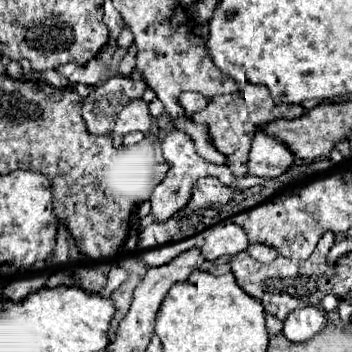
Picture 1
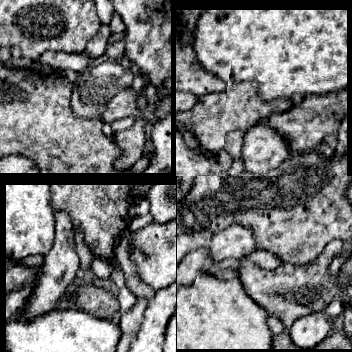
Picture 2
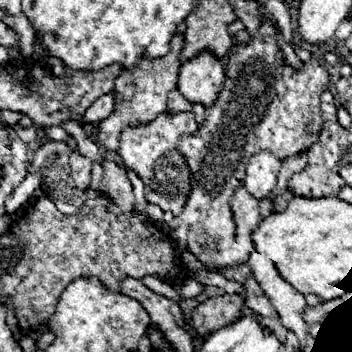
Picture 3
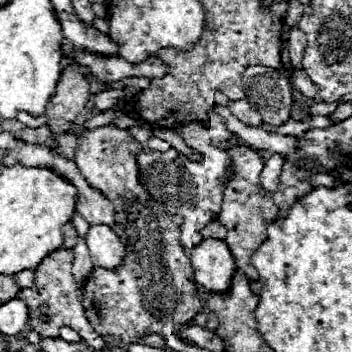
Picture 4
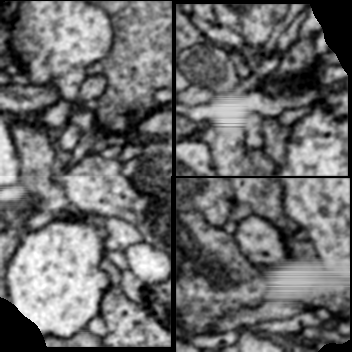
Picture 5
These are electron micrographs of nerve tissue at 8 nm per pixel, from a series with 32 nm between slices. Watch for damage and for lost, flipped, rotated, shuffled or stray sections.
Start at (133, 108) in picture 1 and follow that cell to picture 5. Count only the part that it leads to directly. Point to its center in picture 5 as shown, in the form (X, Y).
(191, 97)

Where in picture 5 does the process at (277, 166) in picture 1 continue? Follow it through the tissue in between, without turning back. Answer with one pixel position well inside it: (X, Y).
(260, 241)

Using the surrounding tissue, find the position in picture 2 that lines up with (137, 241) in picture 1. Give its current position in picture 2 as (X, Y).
(137, 237)

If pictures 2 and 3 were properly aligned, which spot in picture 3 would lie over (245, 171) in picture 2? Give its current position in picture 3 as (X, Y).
(207, 112)

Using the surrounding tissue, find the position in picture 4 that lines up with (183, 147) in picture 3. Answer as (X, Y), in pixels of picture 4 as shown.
(179, 215)

